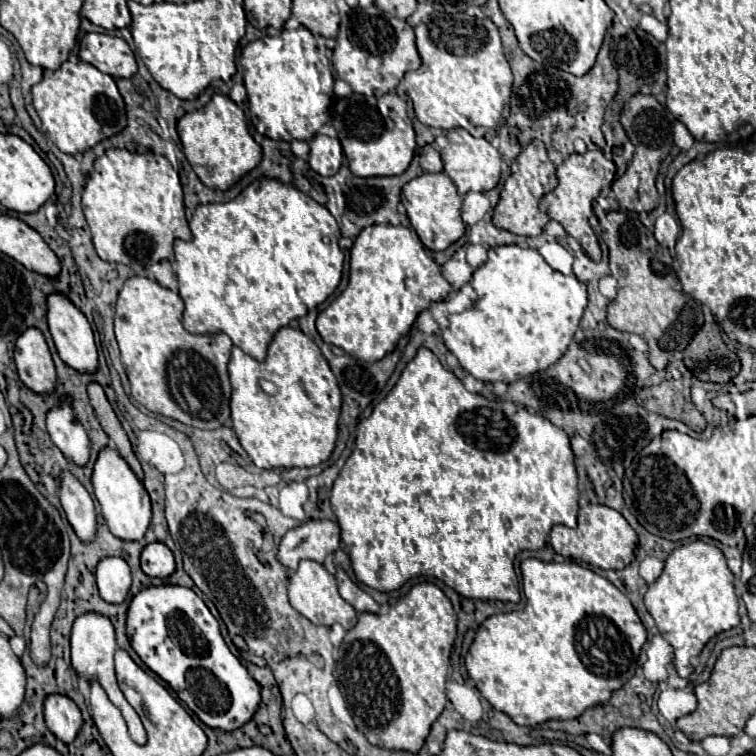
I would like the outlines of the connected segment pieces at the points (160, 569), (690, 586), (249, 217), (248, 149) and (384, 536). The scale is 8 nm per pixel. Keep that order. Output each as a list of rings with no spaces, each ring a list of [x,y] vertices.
[[[151,542],[141,552],[141,568],[149,576],[165,578],[175,570],[173,552],[163,542]]]
[[[703,540],[683,544],[669,554],[663,574],[649,586],[643,602],[661,636],[673,646],[675,668],[681,678],[691,676],[691,660],[701,654],[713,636],[739,626],[739,598],[735,596],[733,572],[727,568],[723,552]]]
[[[261,178],[255,180],[253,184],[249,184],[235,200],[225,202],[225,204],[199,204],[193,212],[193,218],[189,222],[193,238],[190,242],[183,240],[175,240],[174,242],[174,263],[172,268],[175,271],[177,280],[179,280],[179,296],[185,302],[185,314],[183,314],[183,326],[191,332],[191,334],[217,334],[217,332],[225,332],[233,344],[237,348],[241,348],[245,354],[249,354],[251,358],[263,362],[267,356],[267,346],[273,340],[275,332],[283,326],[287,326],[291,320],[297,320],[301,316],[305,316],[310,309],[316,308],[325,302],[335,288],[341,282],[341,274],[343,274],[344,253],[339,246],[337,240],[341,238],[341,230],[335,222],[335,218],[331,216],[331,212],[317,204],[311,196],[299,192],[293,186],[285,186],[277,180],[271,178]]]
[[[215,94],[205,108],[185,114],[177,122],[177,130],[191,168],[213,190],[229,190],[239,178],[261,164],[261,146],[249,134],[243,110],[229,96]]]
[[[419,348],[415,358],[401,372],[395,388],[381,400],[369,418],[361,420],[357,426],[355,450],[347,458],[341,474],[337,476],[331,492],[331,508],[341,526],[341,540],[347,546],[351,566],[359,584],[365,584],[379,592],[399,590],[407,580],[417,576],[431,576],[445,582],[449,588],[459,592],[465,598],[475,600],[501,600],[501,602],[519,602],[519,582],[515,576],[515,556],[525,548],[543,548],[547,536],[555,524],[569,528],[577,526],[577,472],[573,464],[573,452],[569,446],[569,436],[545,420],[543,416],[529,414],[525,408],[507,402],[507,400],[487,400],[479,394],[465,390],[461,380],[441,366],[439,358],[429,348]]]

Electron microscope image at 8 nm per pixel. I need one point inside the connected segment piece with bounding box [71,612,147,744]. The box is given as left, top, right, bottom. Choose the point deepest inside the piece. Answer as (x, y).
(93, 644)

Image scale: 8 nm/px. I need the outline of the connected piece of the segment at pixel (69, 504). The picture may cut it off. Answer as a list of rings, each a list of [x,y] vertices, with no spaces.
[[[69,470],[61,472],[59,498],[61,498],[61,506],[67,514],[67,520],[73,526],[73,530],[77,532],[77,536],[83,542],[91,542],[95,536],[95,528],[97,528],[95,506],[93,506],[89,492],[85,490],[85,486]]]

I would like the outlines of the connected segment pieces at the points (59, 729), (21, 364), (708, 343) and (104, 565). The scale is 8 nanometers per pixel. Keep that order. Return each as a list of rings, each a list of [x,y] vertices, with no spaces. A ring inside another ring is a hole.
[[[49,694],[45,700],[47,728],[63,742],[73,742],[83,720],[77,704],[65,694]]]
[[[27,328],[15,342],[13,352],[21,382],[37,394],[53,392],[55,366],[47,348],[45,336],[39,328]]]
[[[705,324],[683,350],[685,366],[703,382],[729,382],[741,370],[741,360],[721,338],[719,326]]]
[[[119,556],[101,558],[95,576],[103,600],[111,604],[125,600],[131,586],[131,572],[129,572],[129,564],[123,558]]]

